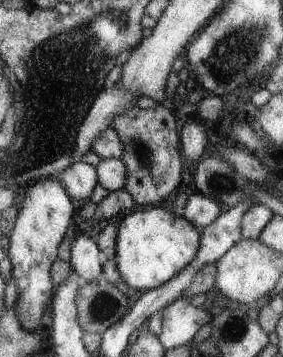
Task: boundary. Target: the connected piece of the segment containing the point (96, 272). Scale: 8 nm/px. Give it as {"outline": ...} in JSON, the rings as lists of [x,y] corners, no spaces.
{"outline":[[[76,234],[70,242],[68,263],[82,282],[104,278],[99,249],[96,242],[93,242],[86,234]]]}

